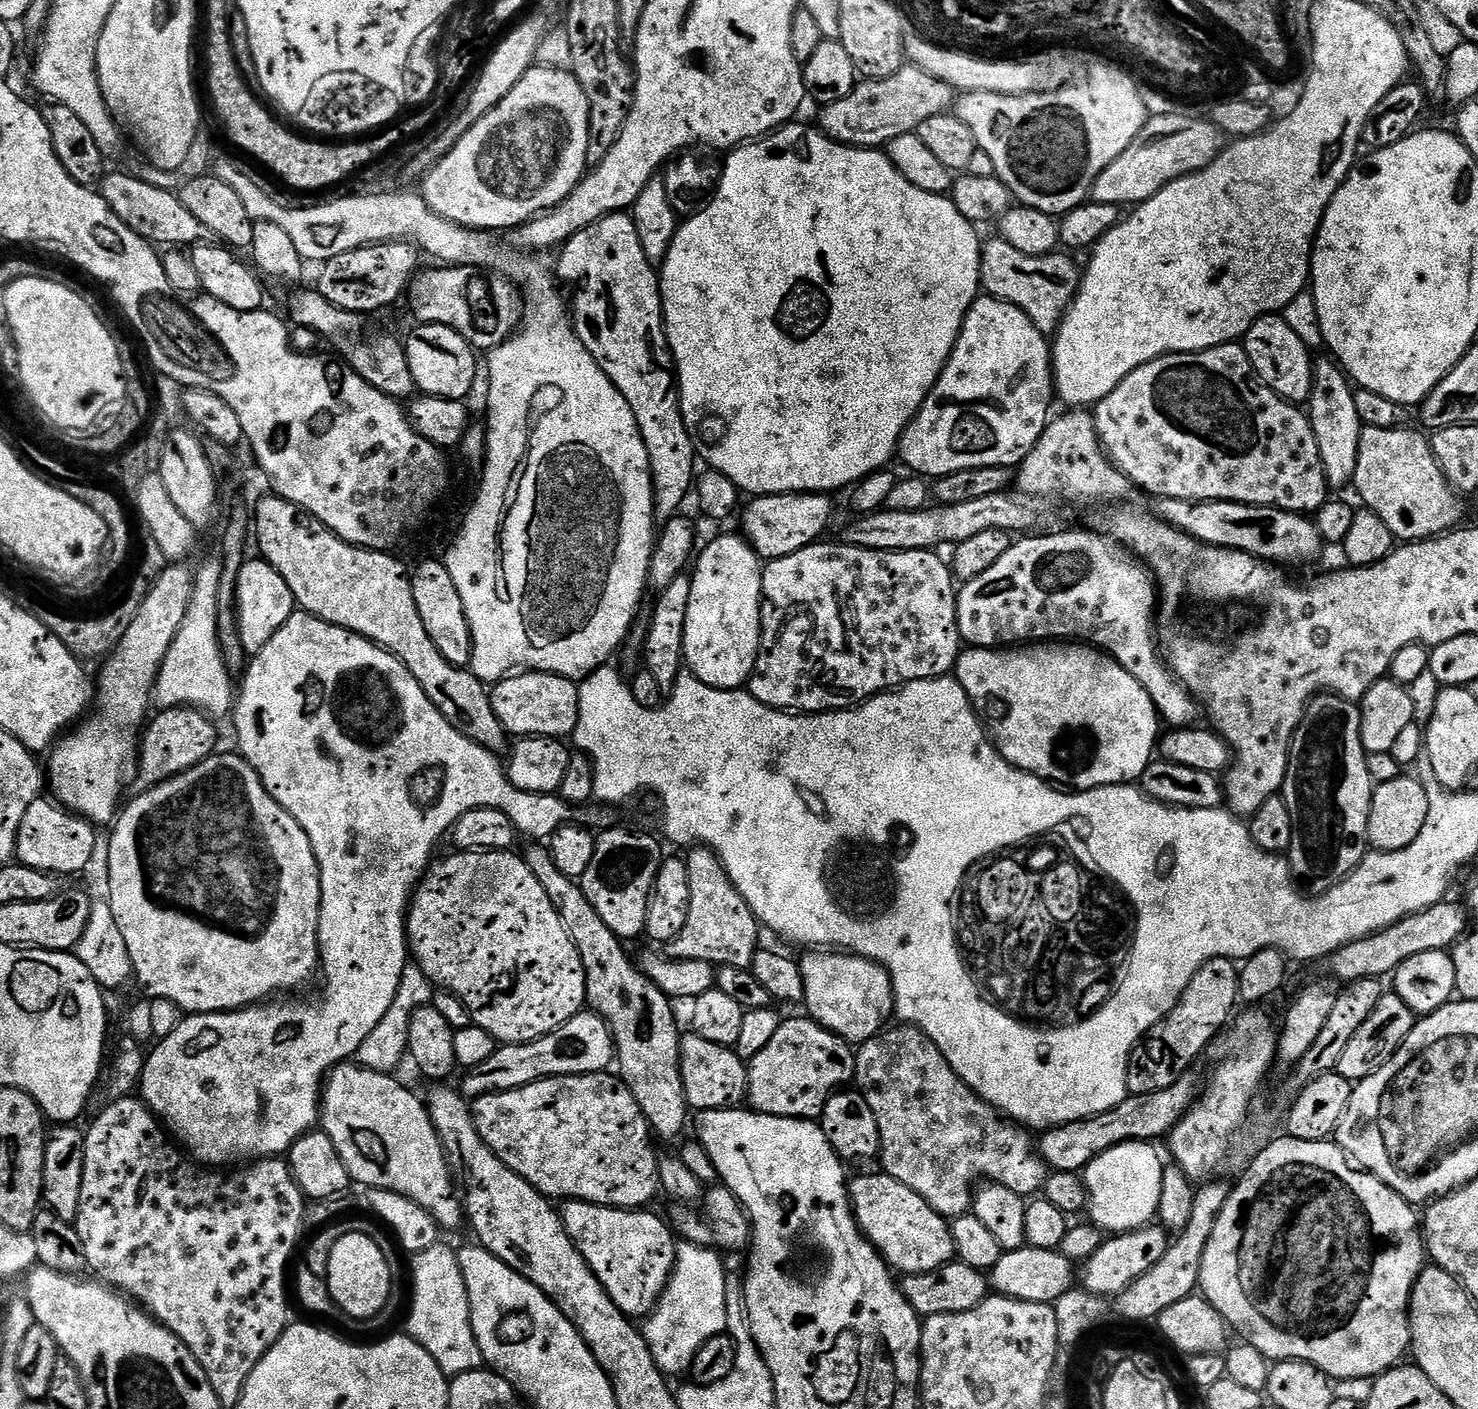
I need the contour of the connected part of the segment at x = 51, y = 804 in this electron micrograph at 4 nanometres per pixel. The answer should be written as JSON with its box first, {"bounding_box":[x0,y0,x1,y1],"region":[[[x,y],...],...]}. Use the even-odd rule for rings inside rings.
{"bounding_box":[15,798,96,878],"region":[[[38,798],[30,802],[26,814],[16,831],[15,859],[34,870],[51,872],[61,878],[80,872],[96,852],[96,832],[92,821],[69,812],[55,799]],[[96,831],[96,832],[95,832]]]}

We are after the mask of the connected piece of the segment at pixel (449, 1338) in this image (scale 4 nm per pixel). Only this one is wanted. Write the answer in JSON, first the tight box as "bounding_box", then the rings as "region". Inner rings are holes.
{"bounding_box":[407,1242,485,1378],"region":[[[438,1242],[430,1246],[424,1252],[415,1253],[412,1260],[412,1309],[408,1312],[407,1335],[438,1362],[438,1366],[443,1370],[444,1375],[451,1378],[461,1376],[467,1372],[479,1372],[485,1367],[484,1355],[474,1338],[472,1329],[472,1319],[470,1318],[470,1302],[468,1301],[468,1291],[466,1282],[462,1278],[460,1269],[460,1258],[455,1251],[444,1245],[444,1242]]]}

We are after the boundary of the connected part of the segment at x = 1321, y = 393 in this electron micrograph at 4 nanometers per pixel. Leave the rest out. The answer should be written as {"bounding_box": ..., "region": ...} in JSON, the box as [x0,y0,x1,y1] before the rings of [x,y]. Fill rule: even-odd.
{"bounding_box":[1306,359,1362,489],"region":[[[1335,359],[1315,361],[1312,370],[1312,389],[1306,401],[1306,415],[1312,424],[1314,438],[1318,442],[1318,454],[1322,458],[1322,470],[1326,474],[1329,489],[1344,488],[1353,483],[1358,468],[1358,442],[1362,425],[1358,409],[1354,407],[1353,385]]]}

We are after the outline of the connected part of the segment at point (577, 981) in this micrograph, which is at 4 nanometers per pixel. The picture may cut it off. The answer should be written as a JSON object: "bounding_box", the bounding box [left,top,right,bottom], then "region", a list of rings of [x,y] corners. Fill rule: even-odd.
{"bounding_box":[406,850,588,1044],"region":[[[456,850],[453,853],[453,856],[448,856],[445,860],[437,859],[425,871],[423,880],[417,884],[416,890],[412,894],[406,921],[406,937],[408,950],[415,967],[422,969],[426,978],[431,980],[437,989],[459,996],[464,1005],[472,1011],[473,1025],[489,1032],[500,1044],[525,1044],[558,1030],[558,1026],[562,1026],[570,1018],[574,1018],[574,1014],[578,1014],[585,1007],[588,998],[586,970],[582,966],[582,958],[578,954],[570,934],[562,926],[559,914],[554,910],[550,898],[546,898],[546,890],[542,890],[542,882],[538,882],[538,878],[534,878],[534,874],[530,874],[530,866],[526,866],[523,855],[516,853],[515,856],[515,851],[512,850],[502,852]]]}

